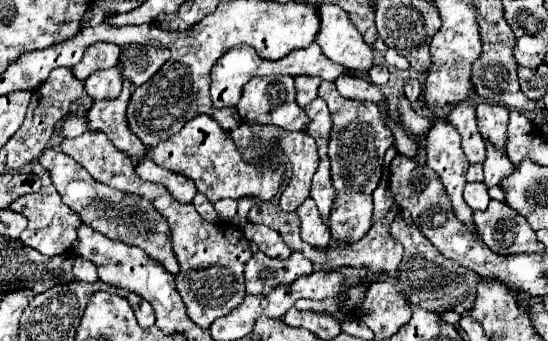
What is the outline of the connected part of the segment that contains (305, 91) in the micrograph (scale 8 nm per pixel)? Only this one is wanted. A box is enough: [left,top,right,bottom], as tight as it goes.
[294,76,320,108]

